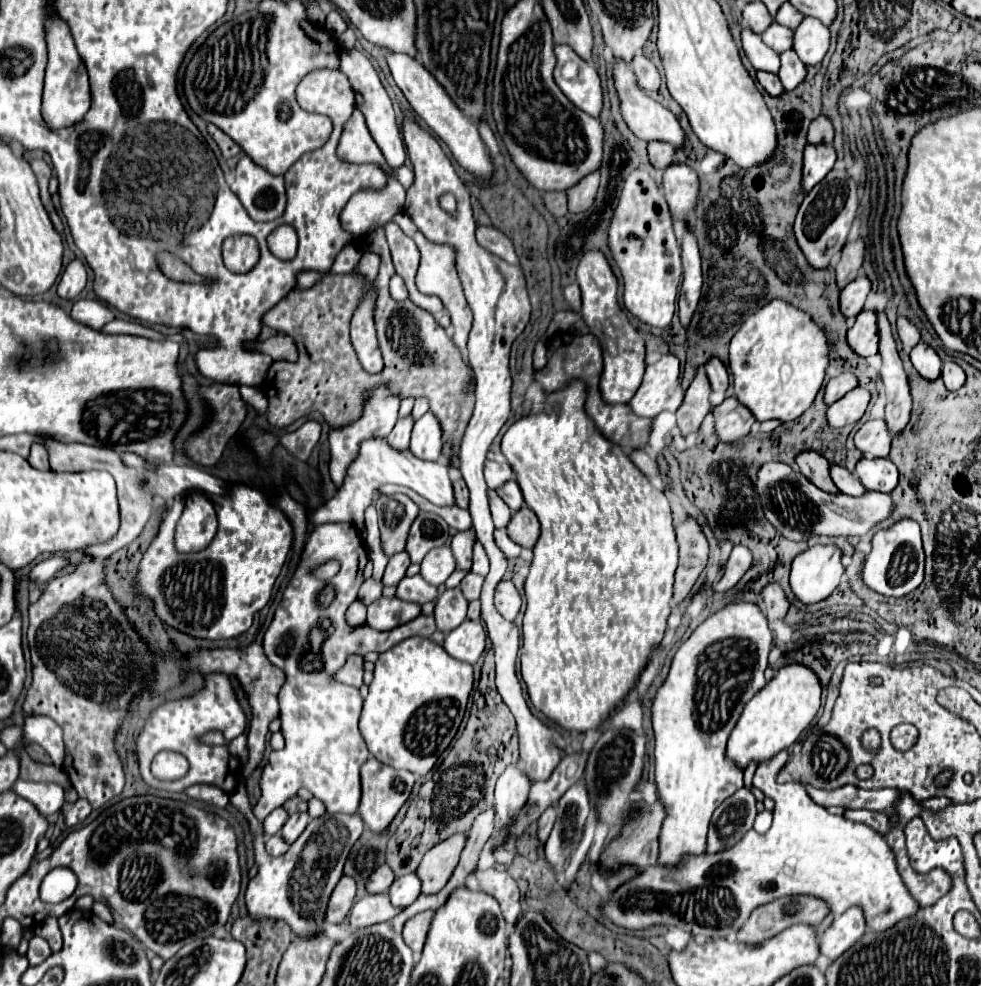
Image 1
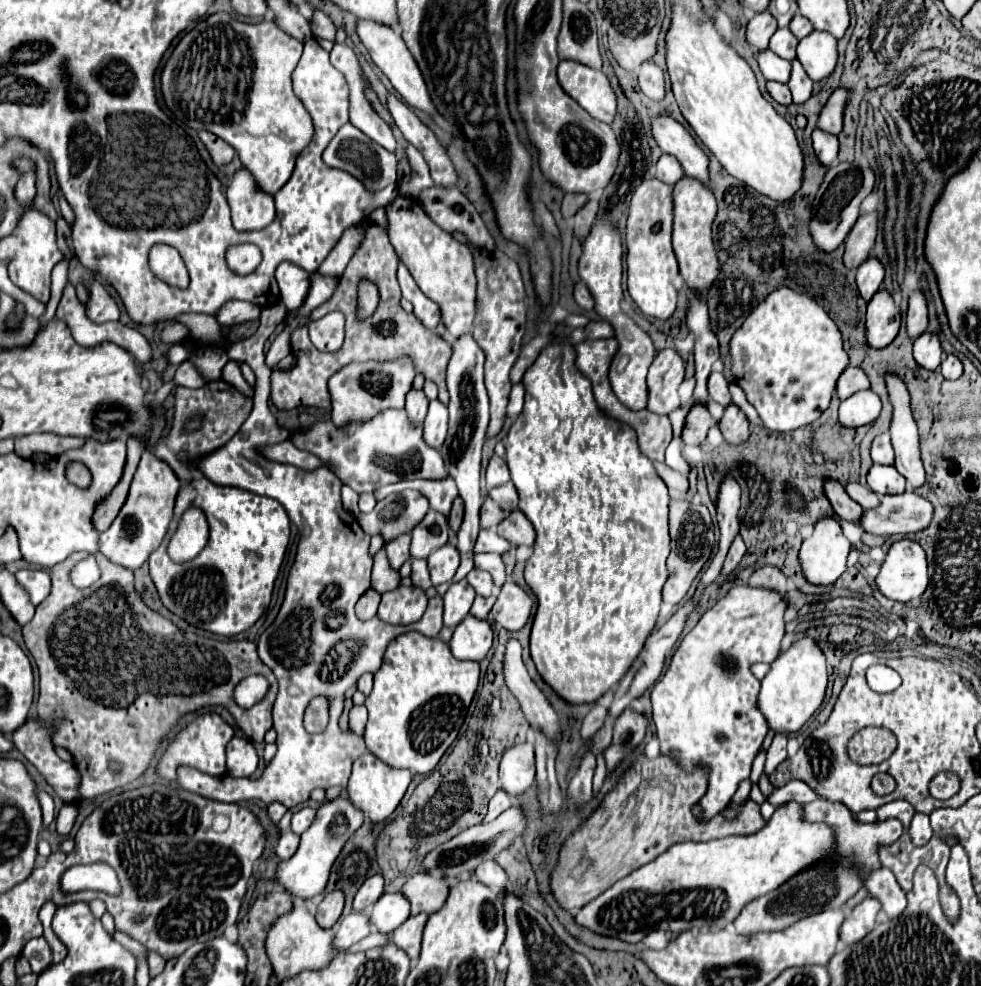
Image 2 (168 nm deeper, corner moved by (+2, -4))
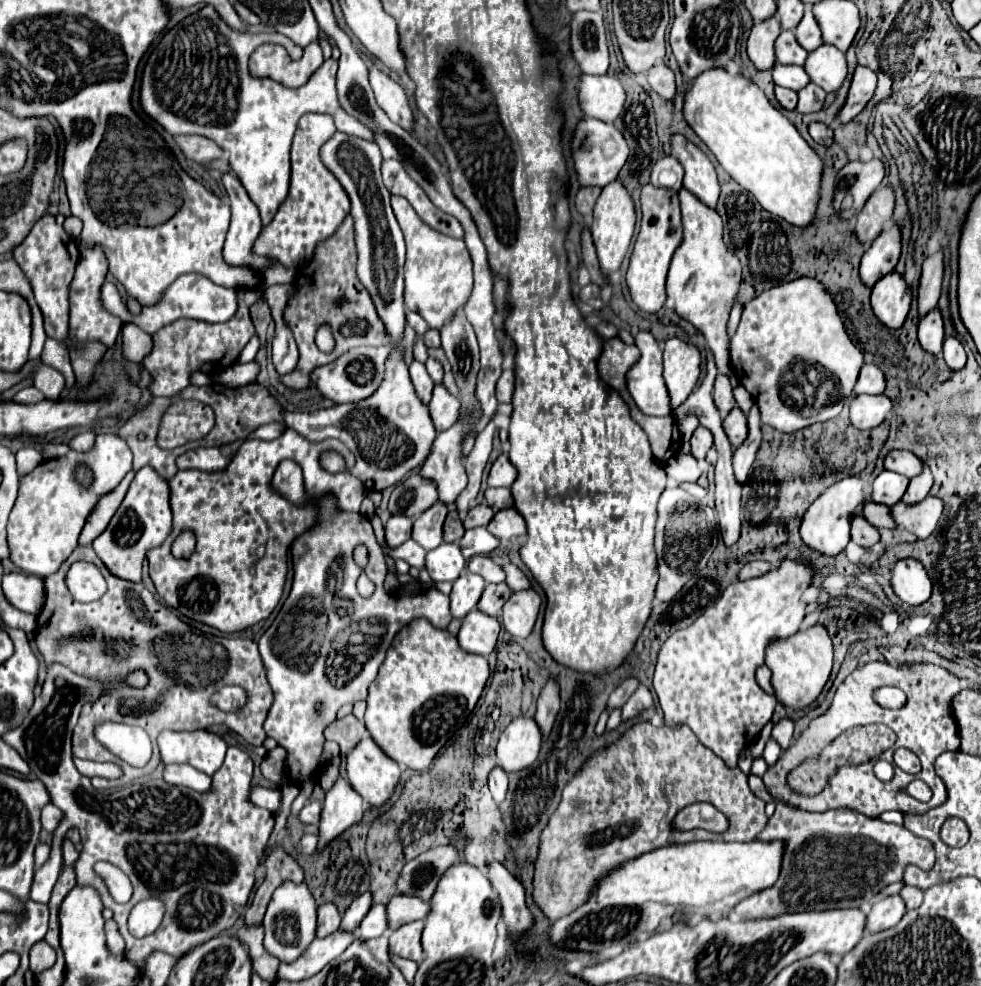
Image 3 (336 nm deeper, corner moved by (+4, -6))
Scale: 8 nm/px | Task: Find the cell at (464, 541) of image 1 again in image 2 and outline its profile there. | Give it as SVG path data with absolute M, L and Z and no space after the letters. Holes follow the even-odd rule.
M464 334L452 344L452 358L448 364L448 392L450 392L450 426L444 446L440 454L444 458L448 474L454 478L460 498L464 500L466 514L460 530L456 532L456 548L460 556L472 556L474 544L480 532L480 458L482 458L482 444L484 444L484 428L488 426L488 394L484 390L484 352L472 342L472 334Z

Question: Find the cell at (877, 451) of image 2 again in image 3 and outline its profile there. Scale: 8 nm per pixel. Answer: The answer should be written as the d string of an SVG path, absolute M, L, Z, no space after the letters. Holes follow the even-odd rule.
M892 450L886 460L884 460L884 468L890 470L890 472L896 472L896 474L902 474L902 476L908 476L908 478L914 478L922 472L924 464L920 458L916 458L912 452L906 452L906 450Z

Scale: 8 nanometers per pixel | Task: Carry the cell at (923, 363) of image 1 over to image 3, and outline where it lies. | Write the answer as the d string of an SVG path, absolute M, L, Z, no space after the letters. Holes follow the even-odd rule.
M934 308L932 312L928 312L926 316L920 318L918 340L920 340L922 348L926 348L928 352L934 352L934 354L942 352L944 322L942 322L942 314L940 314L938 308Z

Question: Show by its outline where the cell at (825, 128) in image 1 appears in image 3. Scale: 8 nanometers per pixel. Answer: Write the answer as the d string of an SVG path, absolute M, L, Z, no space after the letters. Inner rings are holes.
M858 66L856 72L854 72L854 78L852 78L852 86L850 86L850 94L848 94L848 100L844 104L844 108L840 110L840 122L850 122L854 120L862 110L864 106L870 102L870 98L874 96L874 90L876 90L876 72L866 68L866 66Z

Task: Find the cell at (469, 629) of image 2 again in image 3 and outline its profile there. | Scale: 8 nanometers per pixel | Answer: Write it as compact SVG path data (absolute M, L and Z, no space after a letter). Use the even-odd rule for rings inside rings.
M474 608L464 620L458 632L458 642L466 652L488 656L500 634L500 622L494 616L486 616L482 610Z

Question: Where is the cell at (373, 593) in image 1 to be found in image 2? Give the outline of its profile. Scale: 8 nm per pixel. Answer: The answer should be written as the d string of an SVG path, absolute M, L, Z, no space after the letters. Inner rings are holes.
M381 548L380 552L374 556L374 566L372 566L372 590L378 594L384 594L388 590L398 588L400 574L388 566L386 551Z

